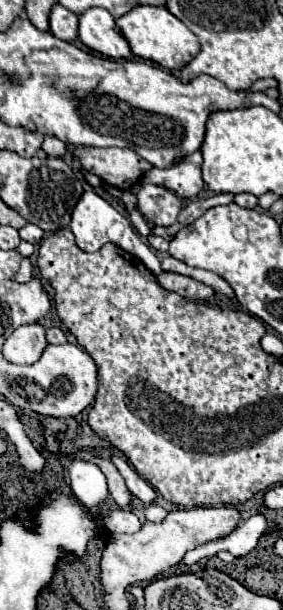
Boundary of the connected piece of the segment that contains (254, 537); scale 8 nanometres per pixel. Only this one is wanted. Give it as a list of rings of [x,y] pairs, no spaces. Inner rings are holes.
[[[255,514],[249,520],[241,522],[231,534],[227,534],[227,536],[223,536],[223,538],[216,541],[203,544],[195,548],[195,550],[191,550],[191,552],[187,552],[183,556],[181,564],[193,566],[197,560],[215,556],[221,550],[233,554],[235,558],[245,556],[245,554],[249,554],[257,546],[257,540],[261,538],[265,526],[267,526],[265,516],[263,514]]]

